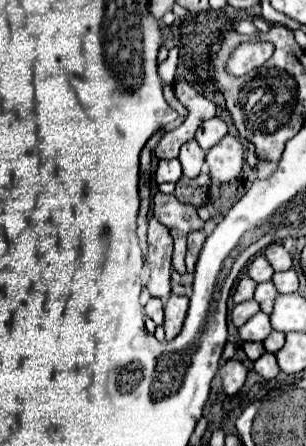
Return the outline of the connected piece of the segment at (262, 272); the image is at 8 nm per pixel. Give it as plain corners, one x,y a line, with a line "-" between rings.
257,254
257,256
251,260
249,268
247,268
249,278
253,278
255,282
267,282
267,280
271,280
273,272
275,272
275,270
271,268
271,264
267,262
267,258
265,258
263,254

